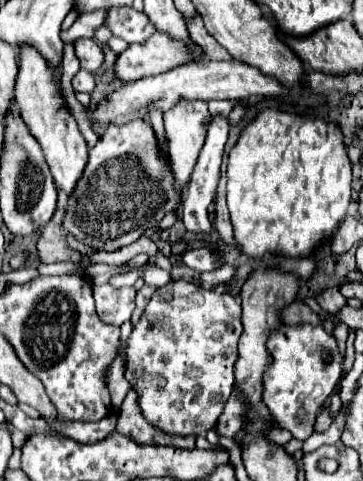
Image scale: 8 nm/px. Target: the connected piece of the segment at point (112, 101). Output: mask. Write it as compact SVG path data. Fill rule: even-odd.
M199 60L189 62L177 68L171 68L159 76L141 78L137 82L125 84L111 96L103 98L99 102L99 108L95 110L93 122L99 122L103 126L107 124L125 124L135 118L149 118L149 108L161 108L163 112L169 110L179 98L187 100L245 100L249 96L281 96L283 84L279 84L275 78L261 74L259 68L249 66L239 60Z

